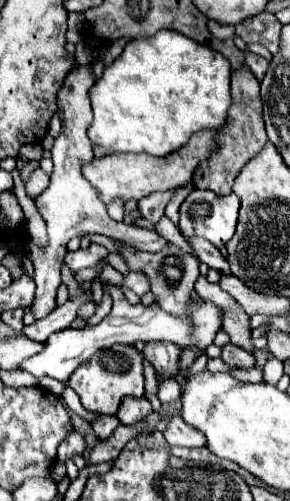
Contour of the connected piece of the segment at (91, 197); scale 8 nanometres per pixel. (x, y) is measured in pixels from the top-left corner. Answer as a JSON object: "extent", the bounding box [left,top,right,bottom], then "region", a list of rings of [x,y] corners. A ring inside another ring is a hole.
{"extent":[25,65,169,319],"region":[[[79,65],[77,69],[73,69],[67,77],[63,87],[57,93],[57,105],[59,105],[59,117],[63,121],[61,133],[53,143],[51,149],[51,159],[55,163],[55,169],[51,173],[51,183],[49,189],[43,191],[37,199],[35,205],[41,213],[41,217],[47,223],[47,235],[49,235],[49,243],[45,247],[39,247],[31,241],[25,243],[25,253],[31,259],[33,267],[35,267],[35,283],[37,283],[37,291],[35,291],[35,301],[31,305],[33,315],[37,319],[49,315],[49,311],[53,311],[55,305],[55,293],[57,287],[61,285],[61,265],[63,259],[67,255],[67,243],[81,231],[87,233],[101,233],[107,235],[111,239],[121,239],[123,243],[129,243],[141,251],[149,251],[149,253],[157,253],[161,249],[165,249],[169,245],[169,241],[165,241],[157,231],[149,231],[149,229],[139,229],[135,225],[127,225],[127,223],[117,223],[107,215],[107,207],[101,203],[97,191],[91,187],[91,183],[81,175],[81,163],[93,159],[93,145],[87,137],[87,127],[93,121],[93,113],[91,113],[91,105],[89,105],[89,89],[93,87],[95,79],[93,79],[93,71],[89,65]]]}

